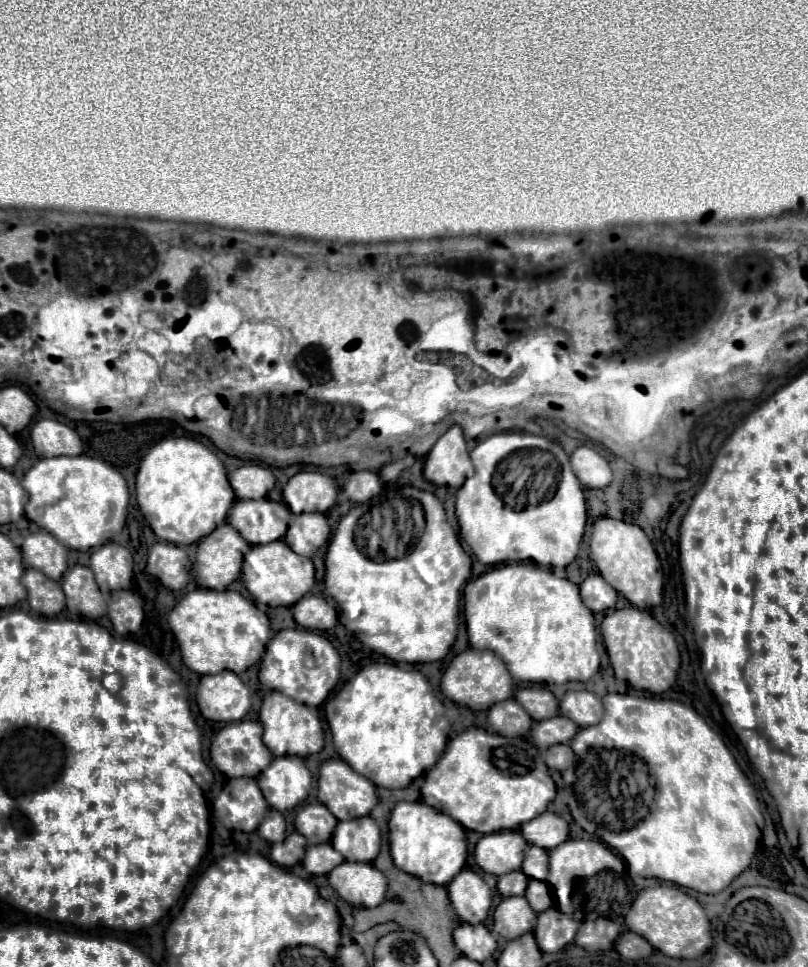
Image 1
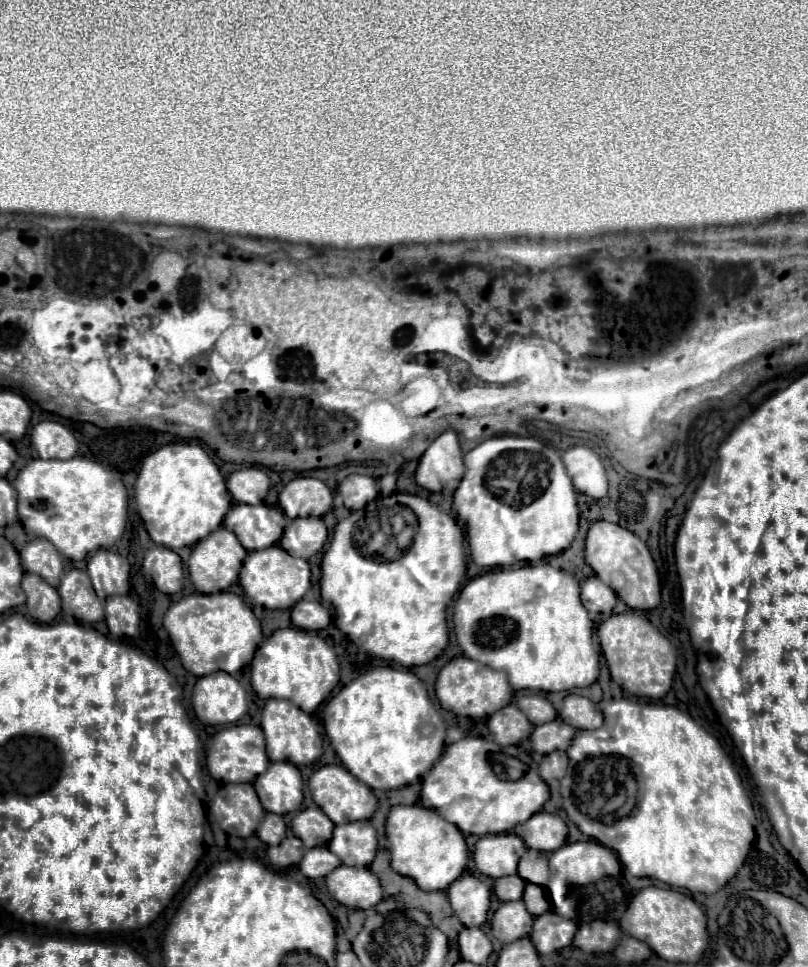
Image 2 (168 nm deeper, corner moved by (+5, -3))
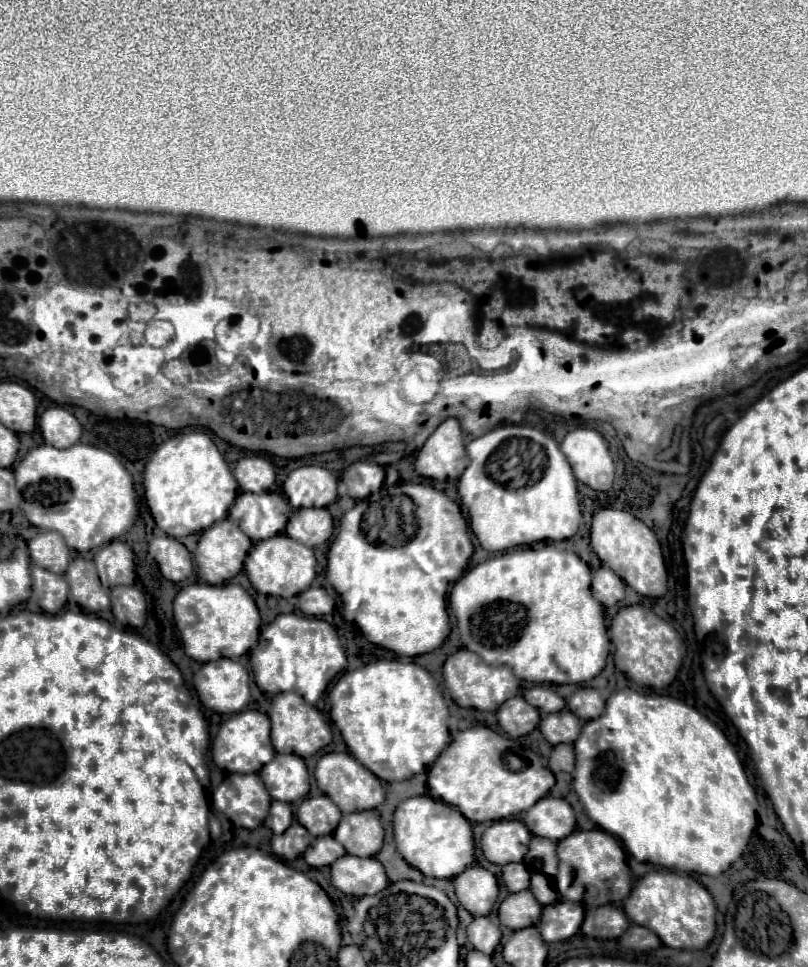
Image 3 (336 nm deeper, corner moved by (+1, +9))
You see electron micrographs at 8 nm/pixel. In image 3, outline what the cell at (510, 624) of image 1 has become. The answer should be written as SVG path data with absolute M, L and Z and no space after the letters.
M563 541L535 542L497 554L493 558L477 564L473 570L469 570L453 586L453 590L449 594L449 606L457 616L457 628L459 628L459 634L461 634L461 640L463 640L465 648L479 654L483 658L483 662L487 662L491 666L511 666L517 678L533 682L533 684L543 684L543 682L549 682L549 684L579 684L579 682L587 682L587 680L595 678L597 674L601 674L601 670L605 668L607 656L609 656L609 634L607 634L607 626L605 626L603 606L597 604L597 600L591 594L591 570L577 554L555 546L557 542Z

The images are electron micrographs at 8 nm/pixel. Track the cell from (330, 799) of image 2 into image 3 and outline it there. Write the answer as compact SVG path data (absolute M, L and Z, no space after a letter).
M329 752L319 758L315 768L315 780L319 784L319 790L325 792L343 814L349 812L361 812L361 810L373 810L385 800L383 784L373 772L369 772L363 764L357 766L357 760L347 752Z

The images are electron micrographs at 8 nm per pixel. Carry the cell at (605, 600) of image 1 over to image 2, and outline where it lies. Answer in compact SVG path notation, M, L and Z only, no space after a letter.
M591 576L585 582L581 582L581 602L591 614L599 614L599 612L611 614L617 596L607 584L601 584L597 576Z

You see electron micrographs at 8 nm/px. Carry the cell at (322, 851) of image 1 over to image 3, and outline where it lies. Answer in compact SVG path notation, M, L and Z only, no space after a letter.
M319 836L305 852L305 862L313 868L331 866L337 858L345 856L345 848L333 836Z

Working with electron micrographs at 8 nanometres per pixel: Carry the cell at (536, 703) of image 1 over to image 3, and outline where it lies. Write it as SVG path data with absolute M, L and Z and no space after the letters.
M533 686L525 690L525 700L533 704L541 714L551 714L551 712L561 712L565 708L565 700L549 686Z

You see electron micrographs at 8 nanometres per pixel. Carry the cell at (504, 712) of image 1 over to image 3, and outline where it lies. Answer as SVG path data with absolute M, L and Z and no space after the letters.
M515 696L497 710L497 720L511 738L519 738L537 728L539 712L523 696Z

